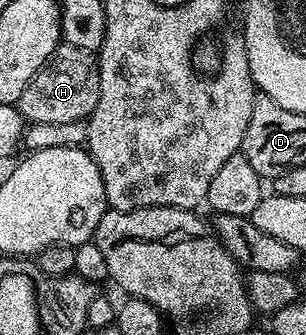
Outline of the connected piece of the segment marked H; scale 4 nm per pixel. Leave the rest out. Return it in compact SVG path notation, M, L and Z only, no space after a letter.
M61 43L24 88L16 104L27 123L64 124L83 121L99 102L99 68L93 51Z

